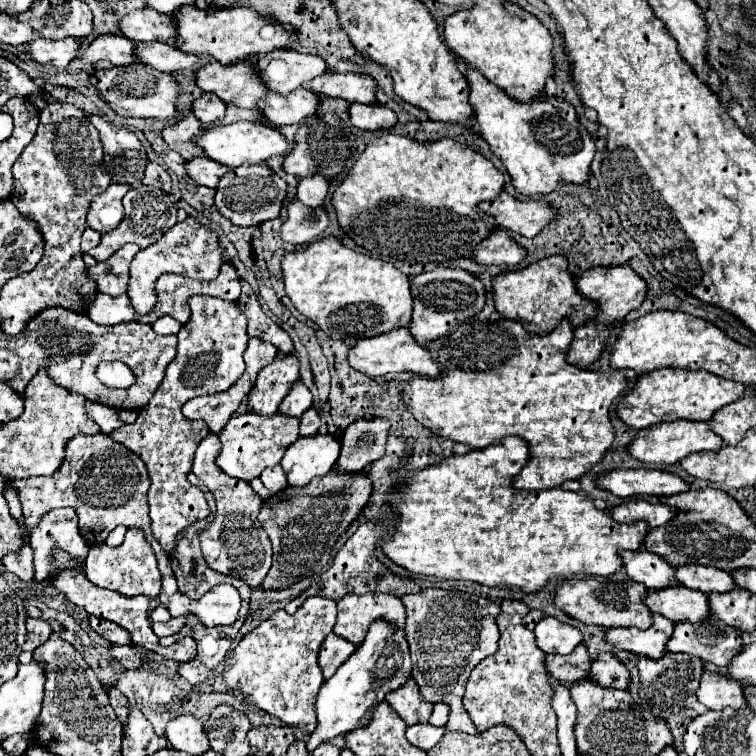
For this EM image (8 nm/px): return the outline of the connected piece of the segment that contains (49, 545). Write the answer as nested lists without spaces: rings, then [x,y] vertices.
[[[56,509],[56,511],[50,511],[48,515],[44,515],[44,519],[40,519],[36,531],[30,533],[30,545],[32,545],[32,551],[34,551],[34,567],[36,567],[34,581],[40,583],[40,585],[50,585],[50,581],[58,575],[58,569],[56,569],[54,559],[52,559],[52,549],[66,551],[70,557],[78,559],[80,565],[84,565],[86,555],[90,551],[88,543],[84,543],[82,535],[78,531],[76,513],[72,509]]]

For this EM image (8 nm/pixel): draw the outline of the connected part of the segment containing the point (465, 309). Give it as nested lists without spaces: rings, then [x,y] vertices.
[[[436,267],[434,271],[420,273],[410,281],[412,297],[414,297],[414,315],[410,321],[410,335],[420,343],[430,343],[442,335],[446,335],[454,325],[482,311],[486,301],[484,285],[478,277],[462,269],[446,269]]]

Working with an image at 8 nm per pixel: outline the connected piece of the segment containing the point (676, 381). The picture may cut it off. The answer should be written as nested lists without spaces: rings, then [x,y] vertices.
[[[660,369],[640,375],[634,389],[624,395],[616,405],[616,415],[632,429],[644,429],[662,421],[708,421],[720,407],[734,403],[744,393],[744,385],[722,379],[708,371],[680,371]]]

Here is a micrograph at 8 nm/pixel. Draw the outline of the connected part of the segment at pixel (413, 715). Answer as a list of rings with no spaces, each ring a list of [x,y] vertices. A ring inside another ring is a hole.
[[[410,679],[404,687],[400,687],[400,691],[388,693],[386,703],[400,715],[400,719],[408,727],[416,723],[428,723],[432,707],[434,707],[420,695],[414,679]]]

